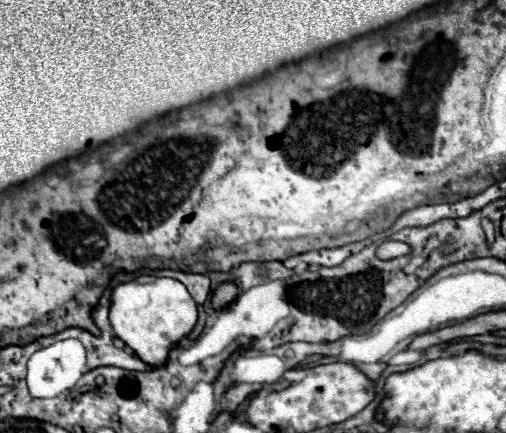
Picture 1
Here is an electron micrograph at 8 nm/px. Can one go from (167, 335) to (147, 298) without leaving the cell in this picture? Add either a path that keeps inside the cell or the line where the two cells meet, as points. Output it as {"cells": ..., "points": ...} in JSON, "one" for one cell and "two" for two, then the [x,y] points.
{"cells":"one","points":[[170,331],[156,299],[148,288]]}

